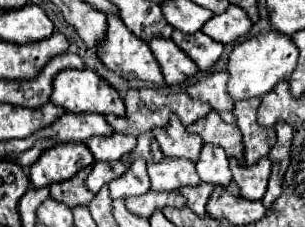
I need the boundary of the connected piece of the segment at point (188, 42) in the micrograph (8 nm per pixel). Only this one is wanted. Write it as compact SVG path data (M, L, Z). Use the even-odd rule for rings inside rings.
M174 29L172 41L174 41L202 71L210 69L210 67L218 61L220 53L222 53L222 49L224 49L222 43L210 39L208 35L202 35L200 31L198 31L198 33L192 33L192 35L186 35L186 33Z

